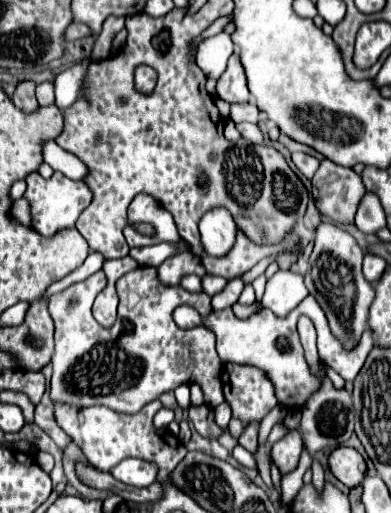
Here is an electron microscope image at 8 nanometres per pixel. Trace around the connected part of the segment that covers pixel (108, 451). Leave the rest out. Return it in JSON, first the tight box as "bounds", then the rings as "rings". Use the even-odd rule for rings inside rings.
{"bounds":[54,401,186,481],"rings":[[[156,401],[156,403],[148,403],[148,407],[144,407],[134,415],[126,415],[126,413],[116,413],[108,407],[76,409],[76,407],[62,407],[58,403],[54,405],[54,413],[58,425],[64,427],[64,431],[74,439],[74,443],[84,451],[84,455],[96,469],[112,469],[122,459],[138,457],[138,459],[154,461],[160,467],[158,481],[168,481],[168,473],[184,459],[186,447],[170,431],[162,431],[162,435],[158,435],[152,417],[160,407],[162,407],[160,401]]]}

